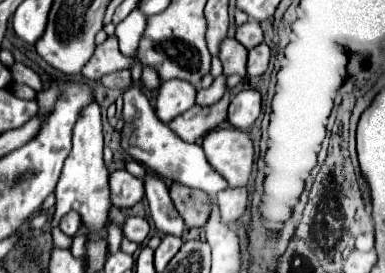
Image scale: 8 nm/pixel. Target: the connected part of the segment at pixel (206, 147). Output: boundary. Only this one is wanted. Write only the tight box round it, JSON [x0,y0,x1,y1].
[203,127,255,187]

